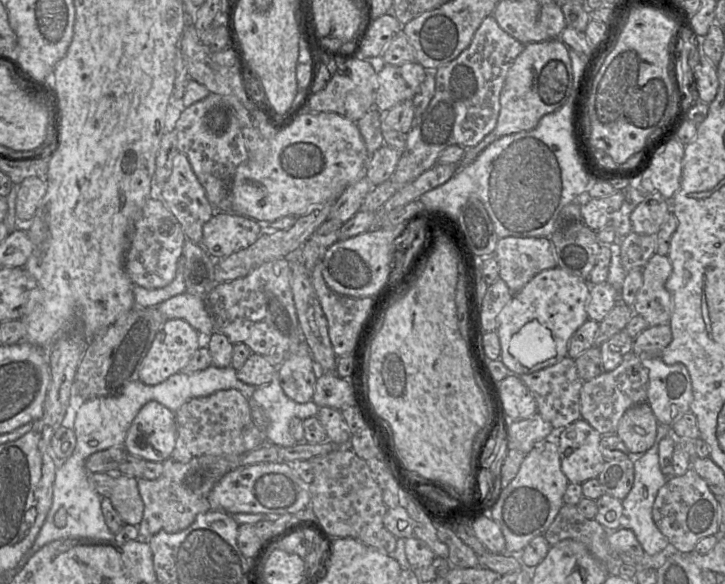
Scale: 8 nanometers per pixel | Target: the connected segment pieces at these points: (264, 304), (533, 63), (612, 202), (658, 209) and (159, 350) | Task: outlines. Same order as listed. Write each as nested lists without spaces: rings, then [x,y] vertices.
[[[288,258],[265,262],[244,277],[217,284],[205,304],[214,332],[226,335],[233,345],[246,344],[252,353],[264,356],[277,368],[292,345],[306,342],[294,305]]]
[[[559,38],[529,43],[510,67],[500,94],[500,112],[495,129],[477,145],[466,148],[457,165],[465,168],[495,140],[521,131],[534,129],[540,119],[560,109],[571,95],[573,71],[569,47]]]
[[[615,191],[605,198],[579,199],[581,205],[581,219],[587,227],[598,231],[610,224],[611,219],[623,203],[623,192]]]
[[[645,194],[644,200],[631,214],[632,232],[656,236],[670,212],[670,201],[661,194]]]
[[[168,319],[156,334],[139,372],[139,381],[157,385],[186,367],[197,349],[206,346],[188,322]]]

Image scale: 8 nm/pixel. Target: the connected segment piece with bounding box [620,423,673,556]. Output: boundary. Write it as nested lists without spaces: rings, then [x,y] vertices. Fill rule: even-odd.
[[[658,425],[654,445],[643,455],[634,457],[634,483],[628,495],[622,500],[623,514],[620,518],[620,528],[633,531],[645,554],[654,556],[662,551],[673,551],[670,542],[661,533],[653,520],[653,505],[659,489],[666,483],[666,477],[659,464],[659,444],[663,438],[672,435],[672,425]]]

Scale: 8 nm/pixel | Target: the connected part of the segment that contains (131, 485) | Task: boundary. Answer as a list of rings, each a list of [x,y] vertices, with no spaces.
[[[115,474],[109,499],[124,524],[138,526],[142,520],[144,503],[138,490],[137,479]]]

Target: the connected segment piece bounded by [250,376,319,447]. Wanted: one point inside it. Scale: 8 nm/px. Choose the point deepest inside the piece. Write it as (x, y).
(279, 408)

